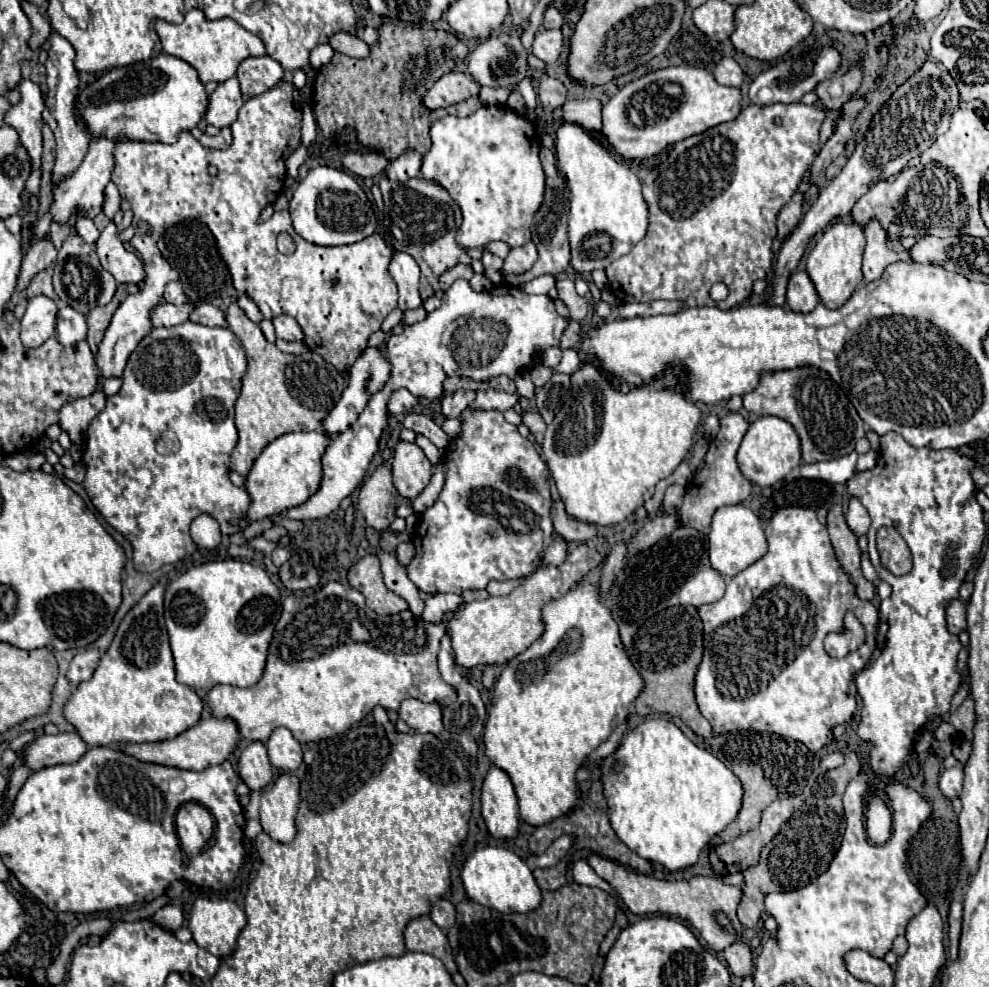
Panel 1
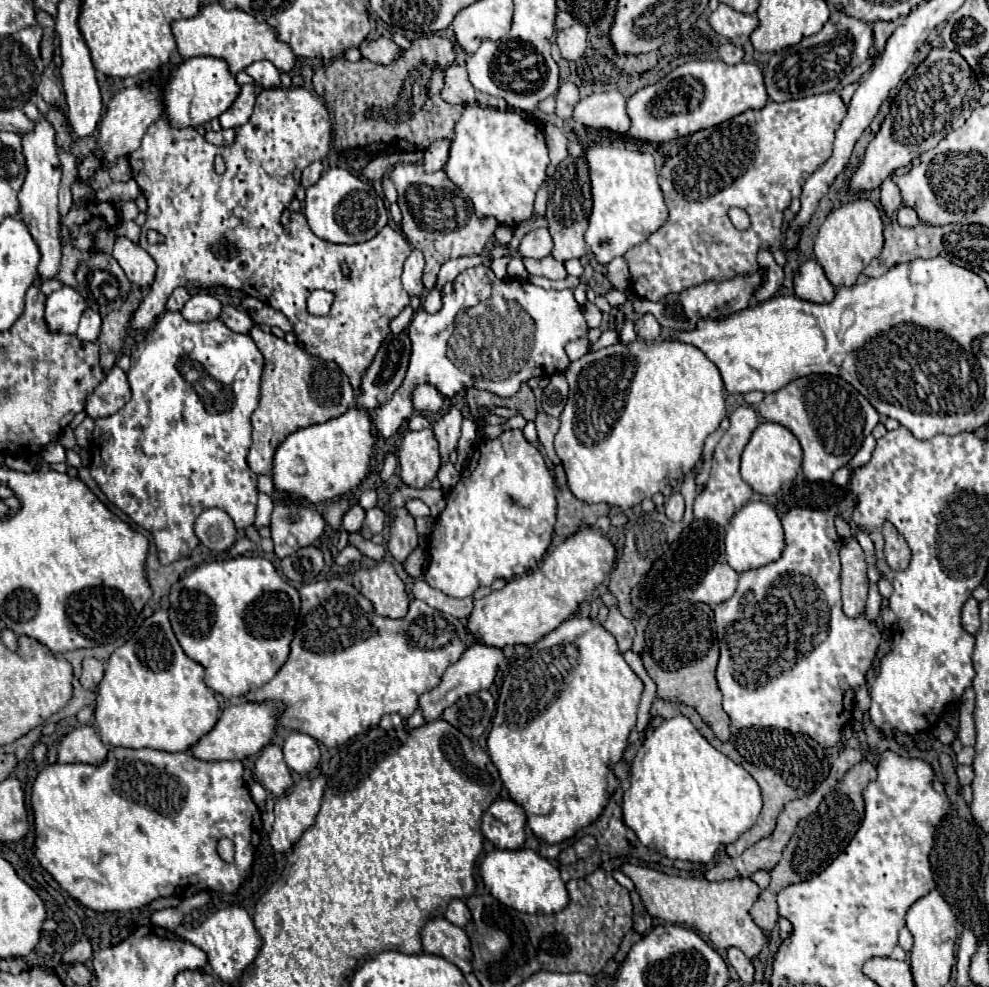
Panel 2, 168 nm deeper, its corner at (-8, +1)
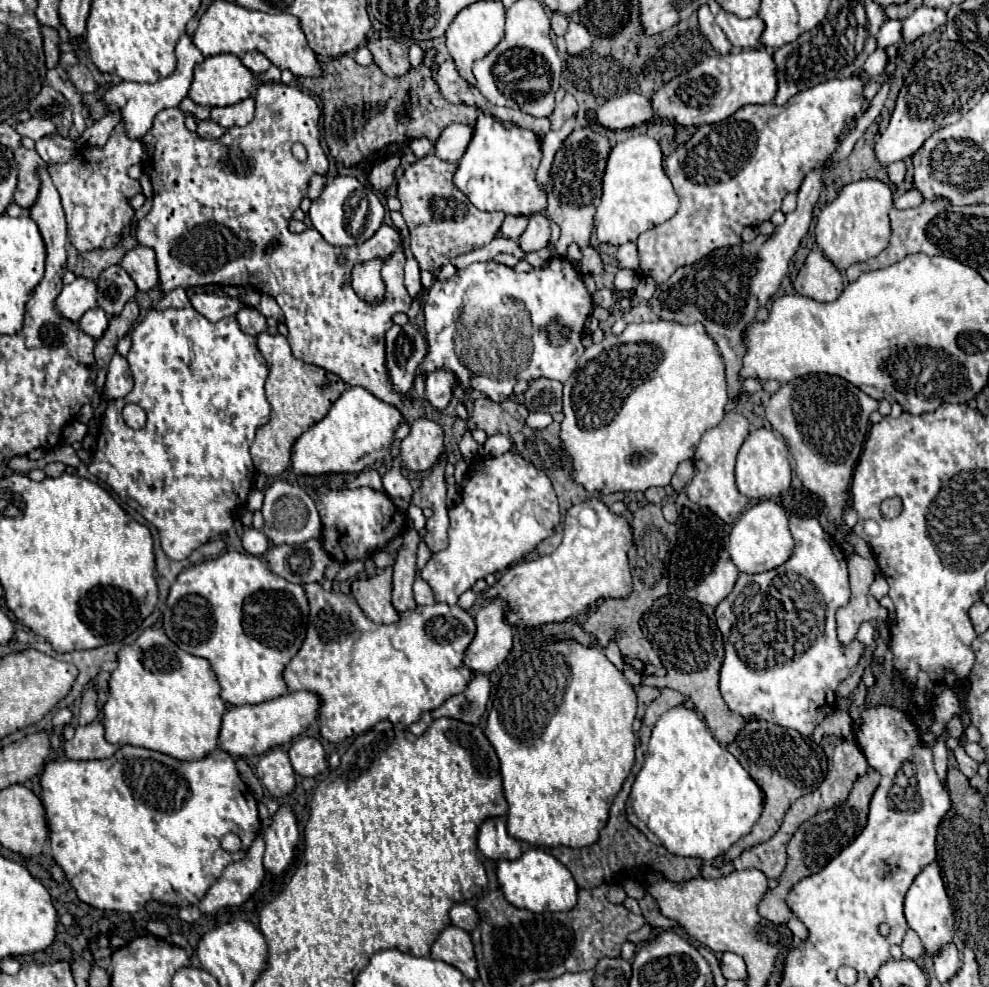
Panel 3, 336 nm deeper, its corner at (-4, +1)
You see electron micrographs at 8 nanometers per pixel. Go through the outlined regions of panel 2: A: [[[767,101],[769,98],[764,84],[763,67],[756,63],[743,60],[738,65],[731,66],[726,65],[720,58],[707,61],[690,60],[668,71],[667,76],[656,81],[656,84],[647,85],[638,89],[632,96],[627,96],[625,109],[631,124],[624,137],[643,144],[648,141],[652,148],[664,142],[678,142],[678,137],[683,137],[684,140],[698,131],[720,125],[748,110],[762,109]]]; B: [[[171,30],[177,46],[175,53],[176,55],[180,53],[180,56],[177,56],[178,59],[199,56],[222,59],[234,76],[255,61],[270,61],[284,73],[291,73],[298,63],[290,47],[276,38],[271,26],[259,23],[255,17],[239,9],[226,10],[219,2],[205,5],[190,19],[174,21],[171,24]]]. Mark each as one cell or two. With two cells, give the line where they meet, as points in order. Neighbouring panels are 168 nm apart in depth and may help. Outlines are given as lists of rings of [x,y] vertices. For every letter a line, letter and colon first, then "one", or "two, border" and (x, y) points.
A: one
B: one

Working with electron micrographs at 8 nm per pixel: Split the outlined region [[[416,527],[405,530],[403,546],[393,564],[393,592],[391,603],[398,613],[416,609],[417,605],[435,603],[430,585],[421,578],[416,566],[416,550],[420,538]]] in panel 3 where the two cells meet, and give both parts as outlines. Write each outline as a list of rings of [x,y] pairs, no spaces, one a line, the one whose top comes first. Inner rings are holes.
[[[409,526],[405,530],[403,546],[393,564],[393,592],[391,603],[398,613],[416,609],[417,604],[413,592],[413,583],[419,571],[416,566],[416,550],[420,538],[416,527]]]
[[[420,574],[415,578],[415,583],[413,583],[413,592],[417,605],[427,606],[435,603],[430,585],[421,578]]]

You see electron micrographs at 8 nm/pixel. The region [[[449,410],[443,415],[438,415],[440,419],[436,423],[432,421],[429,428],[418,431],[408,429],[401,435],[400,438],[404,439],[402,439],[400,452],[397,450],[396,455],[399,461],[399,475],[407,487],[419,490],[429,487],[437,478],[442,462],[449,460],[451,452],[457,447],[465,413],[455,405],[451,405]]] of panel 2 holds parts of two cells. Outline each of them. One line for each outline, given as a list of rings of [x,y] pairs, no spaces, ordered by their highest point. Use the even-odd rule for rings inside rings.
[[[451,405],[449,410],[443,415],[438,415],[440,419],[436,423],[430,423],[434,438],[438,442],[442,462],[449,460],[451,452],[457,447],[465,414],[455,405]]]
[[[432,429],[407,430],[401,435],[402,447],[396,455],[400,477],[407,487],[425,489],[437,478],[442,458]]]

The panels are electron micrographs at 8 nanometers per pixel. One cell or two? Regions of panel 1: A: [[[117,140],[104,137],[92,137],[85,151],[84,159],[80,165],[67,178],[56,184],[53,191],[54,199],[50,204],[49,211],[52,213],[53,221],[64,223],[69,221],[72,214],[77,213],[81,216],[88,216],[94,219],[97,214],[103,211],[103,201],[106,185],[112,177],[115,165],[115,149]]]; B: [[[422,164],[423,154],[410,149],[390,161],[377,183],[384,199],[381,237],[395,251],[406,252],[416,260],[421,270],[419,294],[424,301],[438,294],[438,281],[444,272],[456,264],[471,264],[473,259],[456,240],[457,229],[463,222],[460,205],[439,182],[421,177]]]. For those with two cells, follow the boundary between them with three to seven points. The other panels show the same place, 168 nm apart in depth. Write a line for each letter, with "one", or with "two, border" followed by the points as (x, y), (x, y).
A: one
B: two, border (384, 174), (395, 181), (405, 181), (416, 176), (420, 177)

